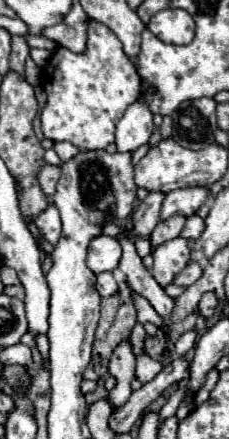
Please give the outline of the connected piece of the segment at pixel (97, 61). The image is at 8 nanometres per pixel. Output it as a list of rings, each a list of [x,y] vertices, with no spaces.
[[[89,22],[89,40],[87,52],[73,54],[71,50],[59,46],[51,56],[49,64],[43,68],[41,86],[47,94],[47,104],[41,112],[41,128],[45,138],[57,142],[67,140],[81,150],[99,150],[115,140],[115,126],[119,118],[125,114],[127,106],[133,104],[141,94],[141,78],[133,66],[133,62],[123,54],[123,46],[119,38],[107,26],[99,26],[99,22]]]

